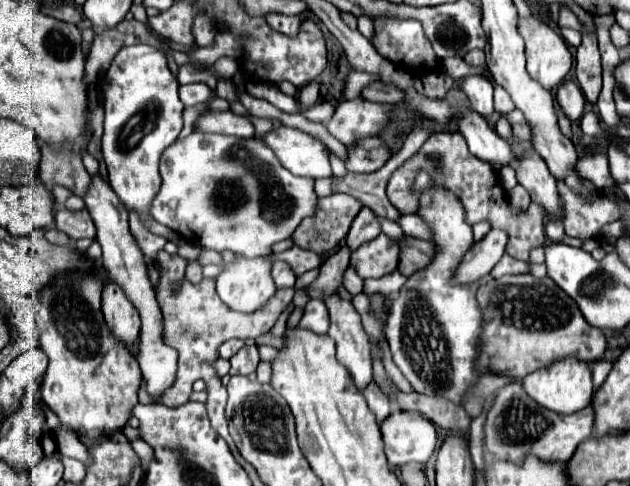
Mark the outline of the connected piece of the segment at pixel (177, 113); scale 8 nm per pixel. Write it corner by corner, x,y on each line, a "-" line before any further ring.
131,45
123,47
115,55
101,81
101,89
105,109
103,157
107,163
109,183
119,201
145,219
161,185
159,157
171,143
175,143
183,129
179,83
169,71
163,51
151,45

